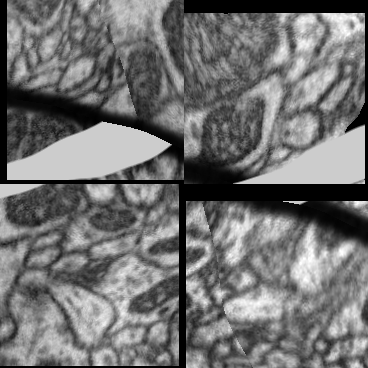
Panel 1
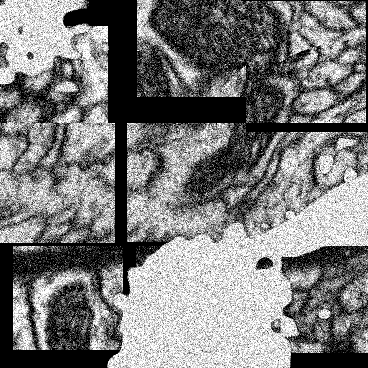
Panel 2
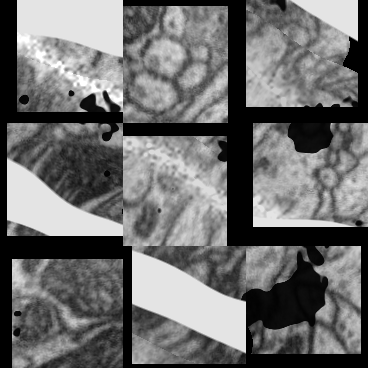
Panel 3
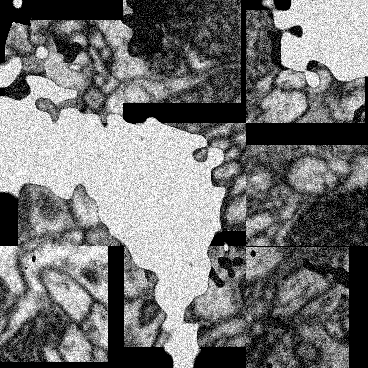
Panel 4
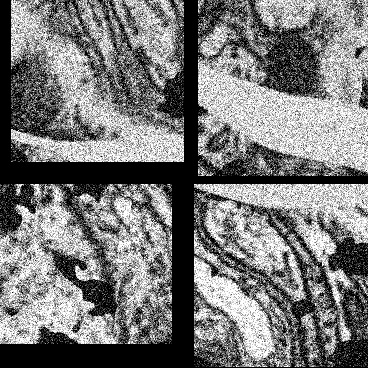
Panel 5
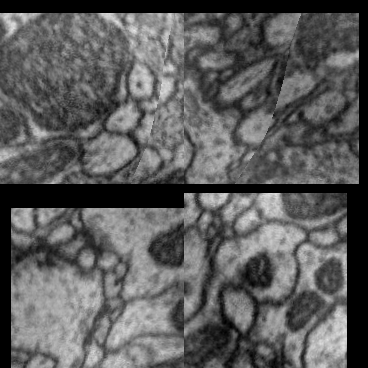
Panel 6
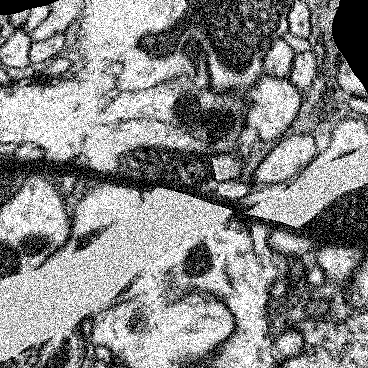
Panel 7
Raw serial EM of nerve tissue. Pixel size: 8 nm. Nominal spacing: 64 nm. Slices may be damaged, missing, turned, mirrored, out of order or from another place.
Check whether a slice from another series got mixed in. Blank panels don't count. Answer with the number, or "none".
5

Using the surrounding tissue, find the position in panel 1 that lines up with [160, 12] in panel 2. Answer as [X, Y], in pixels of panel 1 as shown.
[169, 13]

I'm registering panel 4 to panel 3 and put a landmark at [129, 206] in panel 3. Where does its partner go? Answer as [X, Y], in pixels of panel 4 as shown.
[129, 300]

